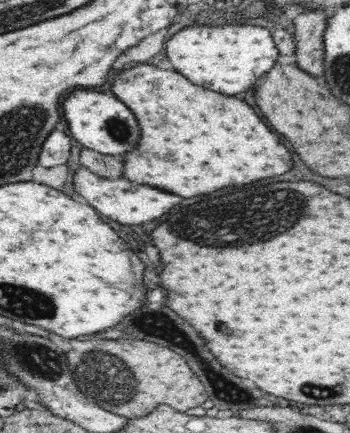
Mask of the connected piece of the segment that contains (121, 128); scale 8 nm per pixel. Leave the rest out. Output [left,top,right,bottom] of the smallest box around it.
[61,89,140,156]

